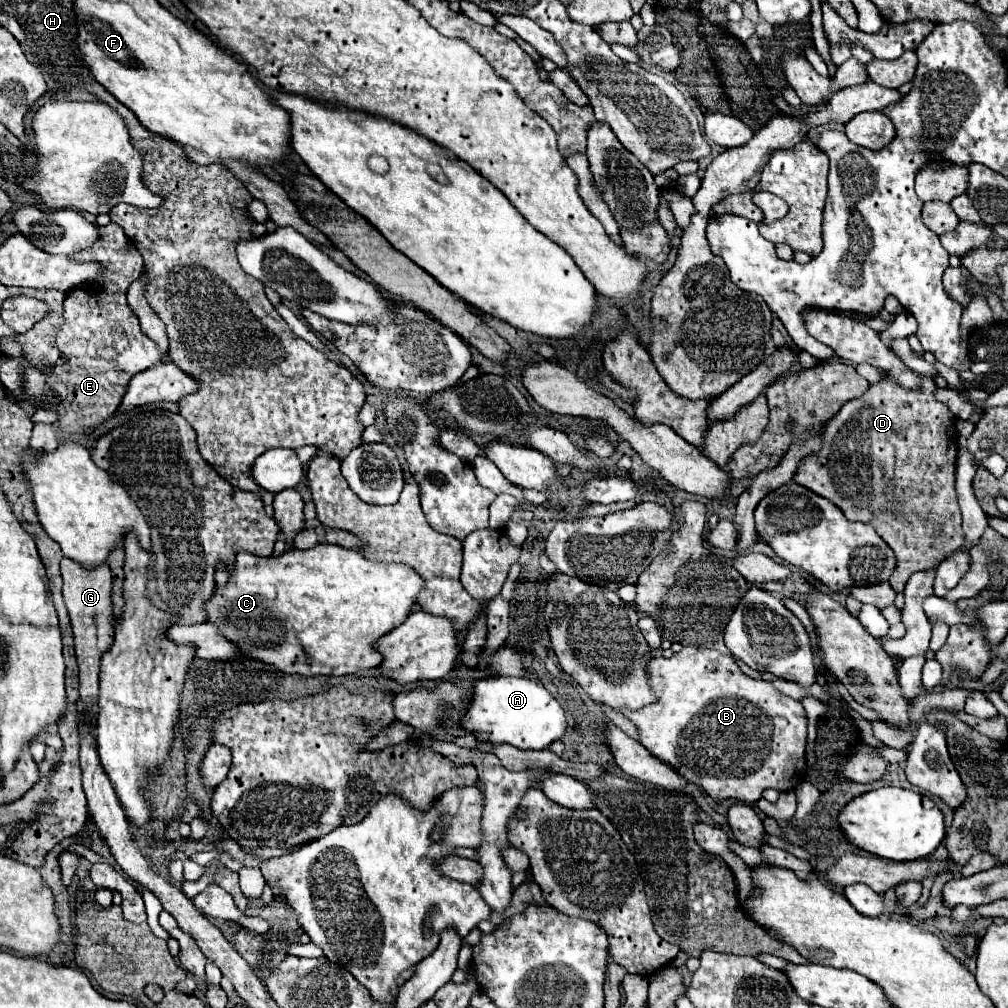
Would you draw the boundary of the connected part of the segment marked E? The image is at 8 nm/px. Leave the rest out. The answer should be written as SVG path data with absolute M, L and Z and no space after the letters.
M109 223L107 227L97 227L97 229L101 231L97 243L69 257L79 263L101 263L103 271L101 275L97 275L97 279L89 279L89 283L81 283L81 287L75 287L65 297L65 323L61 325L59 335L57 335L57 347L61 351L59 361L55 363L55 367L31 363L29 367L23 367L23 377L21 377L23 389L29 395L27 403L31 403L37 409L41 405L43 409L55 411L59 429L67 435L67 439L73 439L73 441L77 441L81 435L89 433L91 429L99 427L105 419L109 419L117 411L123 399L125 387L135 373L141 373L149 367L159 365L161 359L165 357L159 351L159 347L141 333L139 319L133 315L125 299L129 285L137 277L141 277L141 271L143 271L143 259L137 247L115 223Z

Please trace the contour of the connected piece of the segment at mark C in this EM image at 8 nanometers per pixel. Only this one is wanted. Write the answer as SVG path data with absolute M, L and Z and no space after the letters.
M317 545L307 551L289 549L279 557L267 559L239 551L229 569L229 581L225 587L215 587L215 595L205 603L205 613L207 623L217 623L221 635L233 641L243 657L269 663L289 675L341 677L381 665L381 655L373 643L393 627L399 627L417 609L415 595L423 585L423 579L411 567L369 561L359 549Z

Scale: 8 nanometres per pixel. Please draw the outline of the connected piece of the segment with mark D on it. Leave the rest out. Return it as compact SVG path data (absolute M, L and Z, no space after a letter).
M887 377L881 383L871 385L861 399L845 403L821 433L821 453L809 455L809 459L797 467L797 475L793 479L835 503L849 521L871 523L875 527L897 555L897 569L889 579L897 593L903 593L909 575L937 567L943 557L957 551L965 541L955 491L955 457L959 449L955 415L947 405L935 399L935 381L927 377L921 379L923 391L909 391Z

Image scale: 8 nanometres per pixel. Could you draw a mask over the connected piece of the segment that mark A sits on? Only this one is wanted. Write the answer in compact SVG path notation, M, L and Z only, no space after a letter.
M493 677L481 679L473 685L473 699L459 719L459 725L475 735L477 741L491 745L513 745L517 749L547 749L555 739L567 731L567 717L557 699L543 687L543 683L525 677Z

